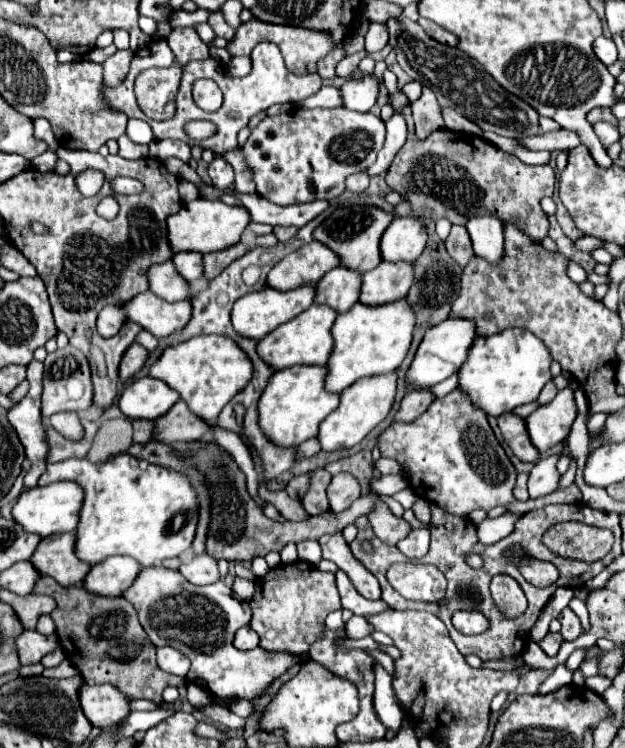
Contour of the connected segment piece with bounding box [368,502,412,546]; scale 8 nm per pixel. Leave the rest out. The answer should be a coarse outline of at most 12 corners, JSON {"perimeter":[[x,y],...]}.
{"perimeter":[[386,502],[368,514],[382,542],[398,544],[412,530]]}

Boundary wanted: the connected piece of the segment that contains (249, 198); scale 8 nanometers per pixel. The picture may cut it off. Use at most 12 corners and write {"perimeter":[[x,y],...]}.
{"perimeter":[[256,192],[236,196],[254,222],[304,226],[328,208],[326,200],[278,206]]}

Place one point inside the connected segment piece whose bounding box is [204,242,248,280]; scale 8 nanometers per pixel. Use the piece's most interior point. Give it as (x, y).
(214, 262)

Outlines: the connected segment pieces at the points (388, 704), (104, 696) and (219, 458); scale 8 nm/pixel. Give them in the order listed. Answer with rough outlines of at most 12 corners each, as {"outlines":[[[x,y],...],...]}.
{"outlines":[[[378,664],[374,706],[388,730],[400,730],[404,710],[392,678]],[[112,684],[82,686],[80,704],[98,728],[130,714],[130,698]],[[206,444],[190,460],[206,474],[206,552],[250,562],[288,542],[342,532],[374,508],[272,522],[246,492],[234,460]]]}

